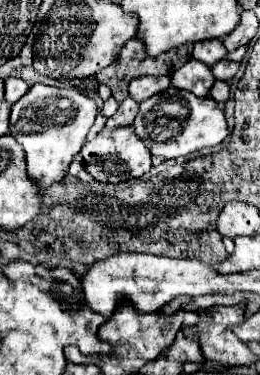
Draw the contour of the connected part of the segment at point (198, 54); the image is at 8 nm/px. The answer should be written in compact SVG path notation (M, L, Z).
M209 40L209 42L197 42L191 54L195 60L201 60L207 66L213 66L215 62L223 60L227 56L227 50L221 40Z

